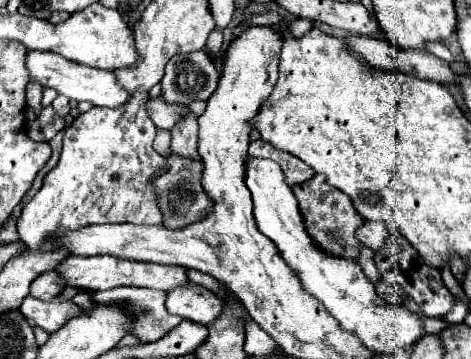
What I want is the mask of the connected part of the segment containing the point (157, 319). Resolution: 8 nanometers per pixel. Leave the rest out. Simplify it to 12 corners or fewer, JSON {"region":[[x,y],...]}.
{"region":[[117,287],[93,293],[95,303],[121,301],[135,313],[141,343],[181,323],[165,309],[167,293]]}

